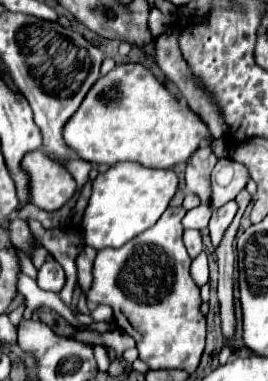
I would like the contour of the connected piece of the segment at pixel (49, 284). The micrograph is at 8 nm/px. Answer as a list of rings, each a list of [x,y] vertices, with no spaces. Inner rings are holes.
[[[47,258],[47,260],[45,260],[45,264],[39,268],[35,282],[37,282],[37,286],[39,286],[41,290],[61,292],[63,284],[65,284],[63,268],[61,268],[53,258]]]

